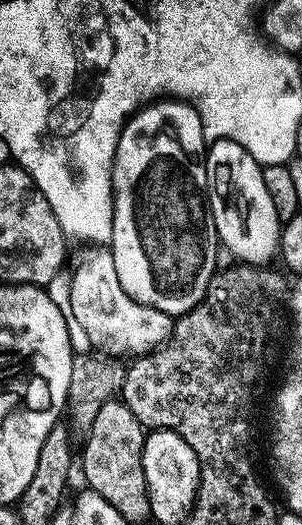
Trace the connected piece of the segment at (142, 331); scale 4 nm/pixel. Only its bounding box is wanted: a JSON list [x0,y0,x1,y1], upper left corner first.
[69,247,173,356]

